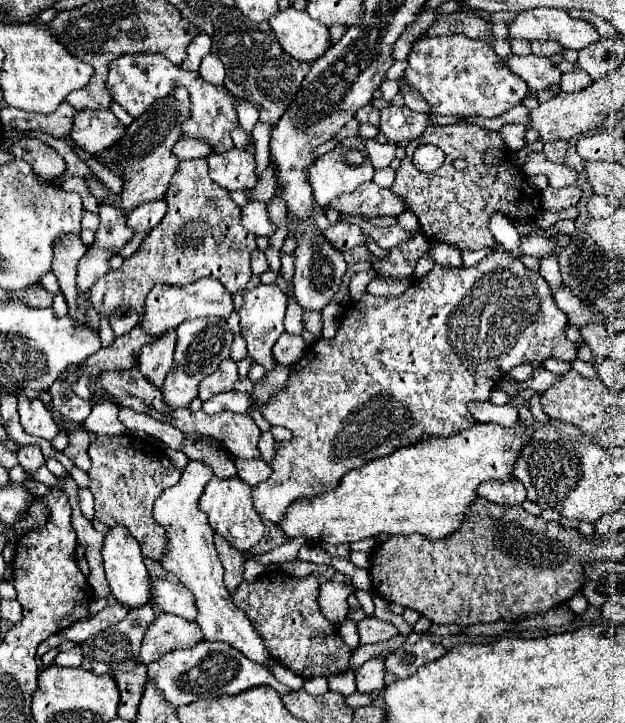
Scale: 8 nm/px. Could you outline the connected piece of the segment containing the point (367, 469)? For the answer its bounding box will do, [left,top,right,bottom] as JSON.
[280,420,534,544]

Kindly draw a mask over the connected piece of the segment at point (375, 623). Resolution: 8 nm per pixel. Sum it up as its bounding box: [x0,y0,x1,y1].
[356,616,398,644]

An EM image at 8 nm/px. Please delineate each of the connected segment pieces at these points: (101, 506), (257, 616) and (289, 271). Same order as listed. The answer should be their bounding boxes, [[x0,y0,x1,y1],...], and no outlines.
[[88,432,180,562],[232,572,352,676],[280,254,294,284]]

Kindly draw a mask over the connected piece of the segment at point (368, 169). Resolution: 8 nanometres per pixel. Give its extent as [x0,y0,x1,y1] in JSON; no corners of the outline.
[308,136,374,206]

